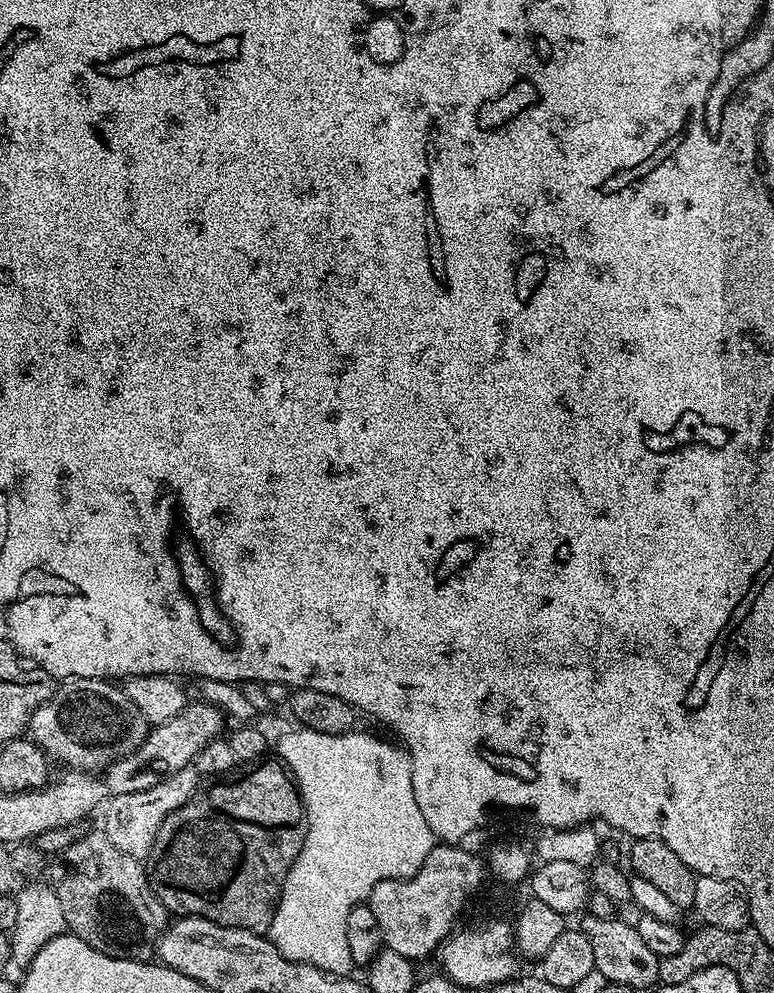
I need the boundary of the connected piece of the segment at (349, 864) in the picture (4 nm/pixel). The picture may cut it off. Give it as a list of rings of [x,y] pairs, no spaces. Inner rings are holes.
[[[293,727],[293,732],[284,732],[280,736],[280,741],[275,741],[274,752],[286,765],[291,777],[296,782],[296,787],[300,789],[300,798],[304,802],[304,814],[308,817],[308,833],[304,839],[302,850],[294,862],[294,866],[288,872],[288,877],[284,883],[284,889],[280,895],[280,905],[276,907],[274,922],[270,929],[270,939],[274,947],[282,953],[287,960],[297,960],[303,964],[309,964],[315,968],[322,969],[329,976],[347,976],[353,971],[354,965],[350,958],[350,945],[346,942],[346,914],[356,904],[367,901],[370,890],[378,886],[378,882],[383,880],[406,880],[413,876],[426,862],[426,854],[435,848],[438,841],[436,835],[426,826],[426,818],[422,818],[422,810],[418,810],[418,802],[414,802],[414,786],[412,785],[412,762],[403,747],[395,748],[392,744],[387,744],[384,740],[379,740],[376,736],[370,736],[361,730],[353,730],[346,734],[318,734],[318,730],[309,728]]]

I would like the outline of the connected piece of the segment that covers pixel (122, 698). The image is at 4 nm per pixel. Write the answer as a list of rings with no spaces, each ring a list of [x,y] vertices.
[[[78,676],[61,684],[45,704],[34,710],[30,725],[31,739],[53,761],[61,760],[69,769],[96,774],[109,768],[113,760],[130,754],[148,737],[148,721],[126,698],[123,687],[115,688],[111,679]]]

